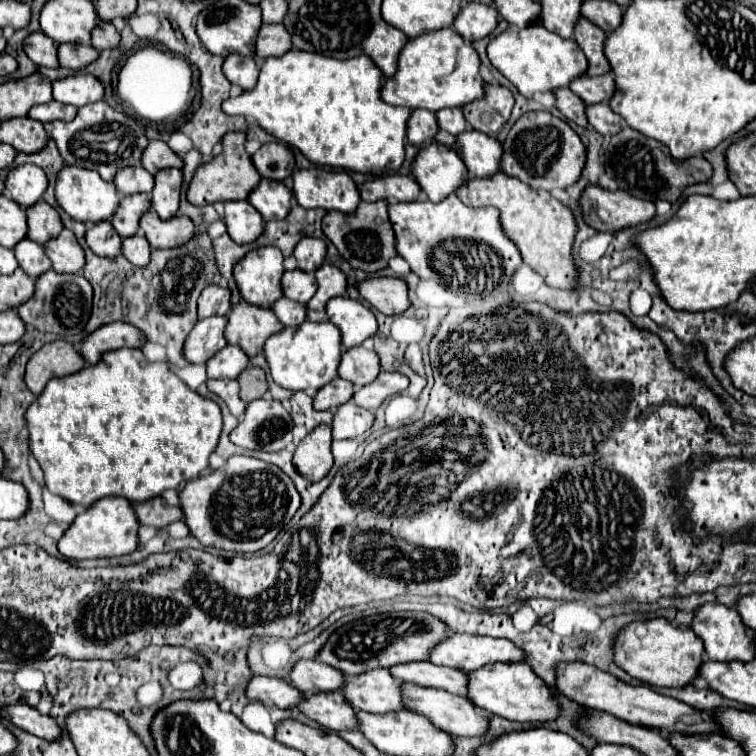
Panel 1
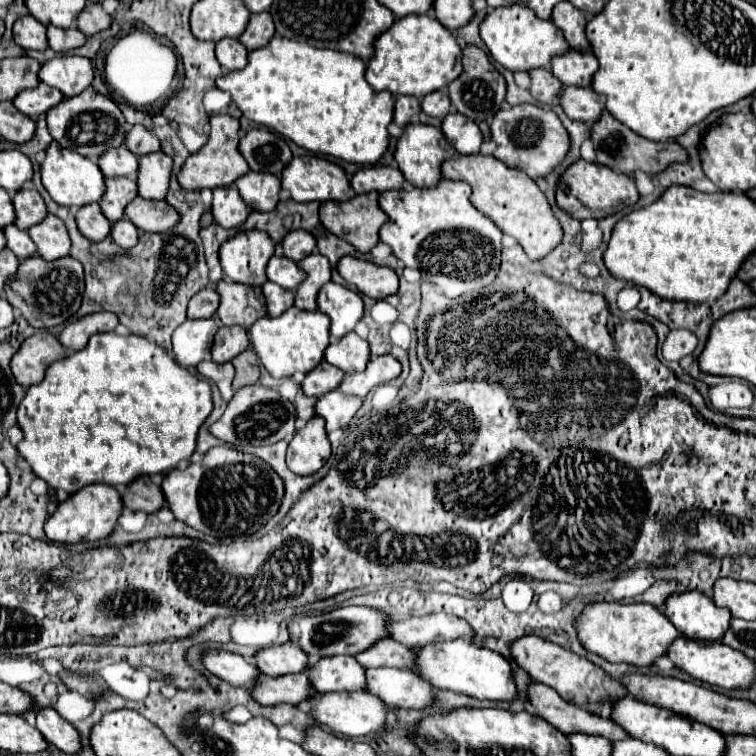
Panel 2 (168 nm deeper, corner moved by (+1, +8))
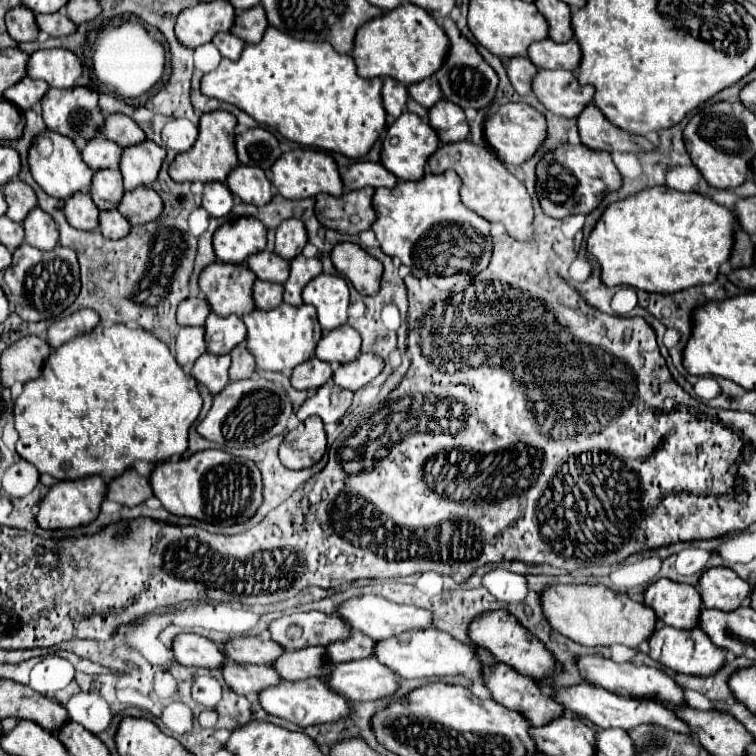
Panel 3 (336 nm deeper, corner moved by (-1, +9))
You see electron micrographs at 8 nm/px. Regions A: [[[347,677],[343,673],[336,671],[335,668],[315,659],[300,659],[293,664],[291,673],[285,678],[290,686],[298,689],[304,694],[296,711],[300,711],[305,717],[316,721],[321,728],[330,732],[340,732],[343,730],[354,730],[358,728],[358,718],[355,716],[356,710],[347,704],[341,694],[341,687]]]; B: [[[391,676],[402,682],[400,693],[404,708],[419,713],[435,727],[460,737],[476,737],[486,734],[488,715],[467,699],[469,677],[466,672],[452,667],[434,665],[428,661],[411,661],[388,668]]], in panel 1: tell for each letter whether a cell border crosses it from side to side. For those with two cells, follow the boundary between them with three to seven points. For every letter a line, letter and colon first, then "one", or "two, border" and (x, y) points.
A: two, border (340, 690), (318, 690), (304, 694)
B: two, border (402, 682), (415, 682), (419, 685), (442, 688), (454, 694), (465, 696)

